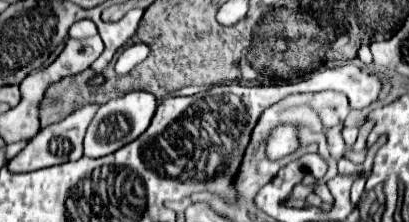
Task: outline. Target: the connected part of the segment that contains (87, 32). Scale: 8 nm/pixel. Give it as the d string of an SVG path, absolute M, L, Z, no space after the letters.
M77 21L71 29L69 29L69 37L75 37L75 39L81 39L81 37L91 37L91 35L97 35L97 25L93 21Z

